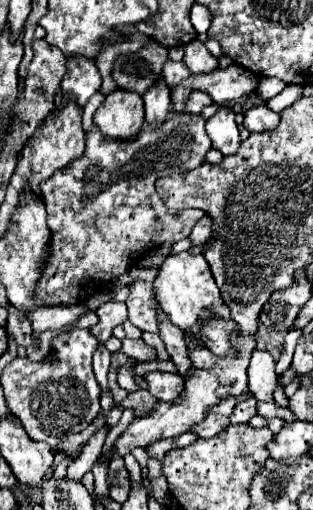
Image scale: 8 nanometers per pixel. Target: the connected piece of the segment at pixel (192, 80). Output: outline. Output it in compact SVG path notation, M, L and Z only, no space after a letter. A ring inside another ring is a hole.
M230 64L228 68L218 68L212 74L192 74L184 84L172 90L172 104L176 112L186 112L186 98L190 90L207 92L216 104L223 105L236 102L240 98L248 98L258 88L258 76L240 68L238 64Z

